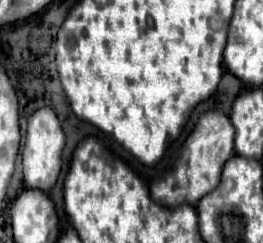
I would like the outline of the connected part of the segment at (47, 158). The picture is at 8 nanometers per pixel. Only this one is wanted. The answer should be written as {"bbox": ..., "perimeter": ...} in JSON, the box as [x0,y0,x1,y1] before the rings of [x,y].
{"bbox":[22,106,64,192],"perimeter":[[[50,106],[38,108],[28,118],[28,130],[26,130],[26,144],[22,150],[22,164],[24,164],[24,184],[28,188],[38,188],[48,192],[62,168],[62,148],[64,148],[64,132],[60,126],[60,120],[56,112]]]}

